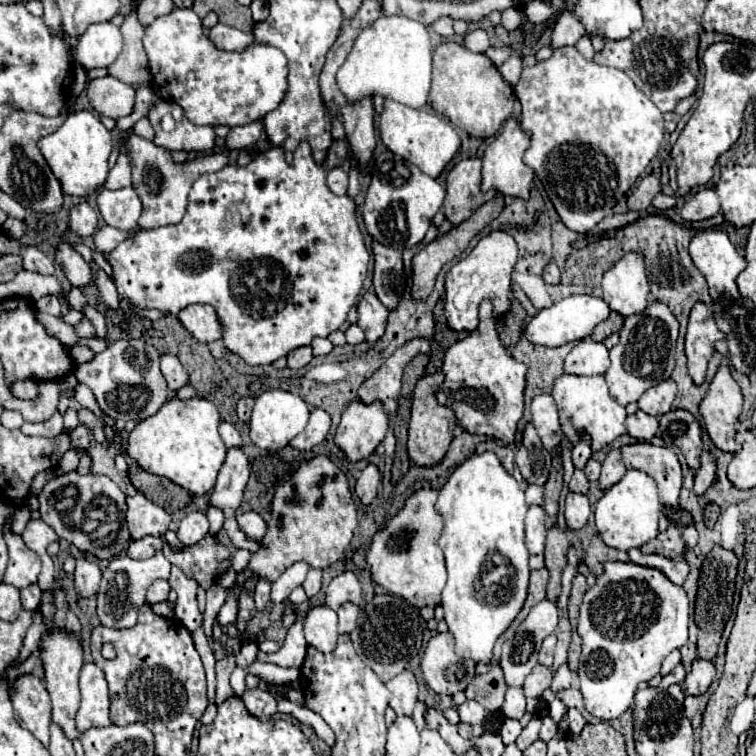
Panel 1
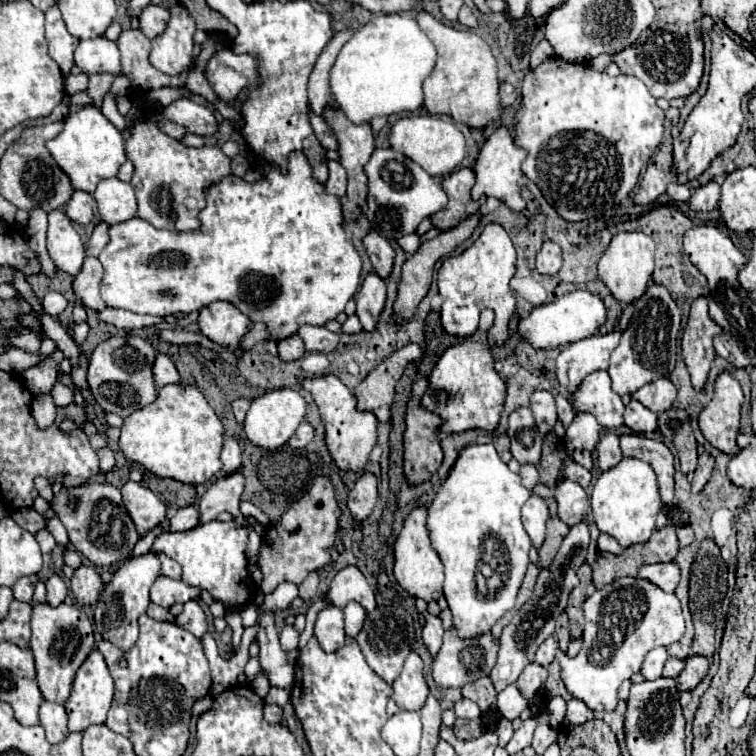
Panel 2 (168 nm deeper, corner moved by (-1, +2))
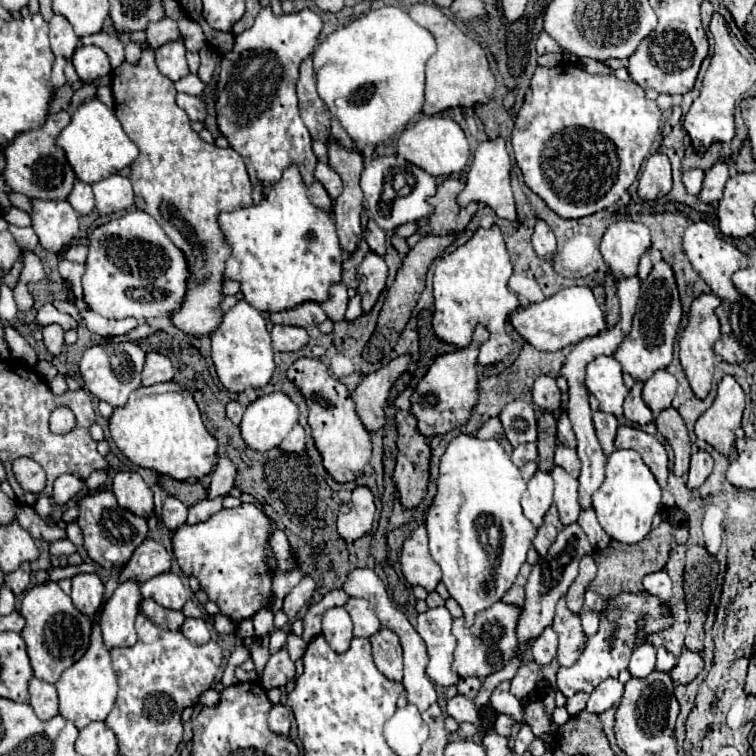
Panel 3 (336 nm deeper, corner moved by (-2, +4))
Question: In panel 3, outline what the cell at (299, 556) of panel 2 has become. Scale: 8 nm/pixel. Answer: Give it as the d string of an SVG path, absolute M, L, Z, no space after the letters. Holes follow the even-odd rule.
M295 559L295 567L293 569L285 571L285 573L275 573L273 575L273 585L271 585L273 595L283 599L301 579L303 579L303 571L299 567L299 559Z

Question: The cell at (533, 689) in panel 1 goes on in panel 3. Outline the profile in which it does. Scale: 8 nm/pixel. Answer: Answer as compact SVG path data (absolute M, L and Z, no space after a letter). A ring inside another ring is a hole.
M529 659L519 667L517 675L511 679L511 693L519 699L525 699L535 689L539 679L541 679L541 665Z

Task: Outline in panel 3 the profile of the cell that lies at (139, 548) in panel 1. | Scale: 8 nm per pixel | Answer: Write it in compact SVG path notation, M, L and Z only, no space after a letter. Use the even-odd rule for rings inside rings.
M243 503L237 509L221 509L203 523L179 527L173 535L173 555L185 575L197 577L209 599L219 605L221 615L227 615L233 621L243 621L253 617L261 607L267 607L271 597L271 571L265 563L269 535L269 517L263 515L255 505Z

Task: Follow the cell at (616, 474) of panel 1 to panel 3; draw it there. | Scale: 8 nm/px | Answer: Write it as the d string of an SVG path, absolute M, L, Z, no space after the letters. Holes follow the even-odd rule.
M595 411L593 413L593 425L597 429L597 439L603 447L603 453L609 457L617 447L615 447L615 433L617 433L617 419L615 415L603 413L603 411Z

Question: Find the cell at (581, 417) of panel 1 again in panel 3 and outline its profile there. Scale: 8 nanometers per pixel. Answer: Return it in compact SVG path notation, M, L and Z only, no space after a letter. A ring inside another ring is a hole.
M597 357L587 365L587 389L597 397L601 411L615 417L623 415L627 389L623 385L621 365L613 357Z

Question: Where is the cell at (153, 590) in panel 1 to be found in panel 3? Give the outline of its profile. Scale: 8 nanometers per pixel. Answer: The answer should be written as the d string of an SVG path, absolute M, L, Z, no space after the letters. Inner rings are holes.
M161 573L157 577L151 577L141 585L141 595L167 609L181 609L193 597L185 589L181 577L177 577L175 573Z

